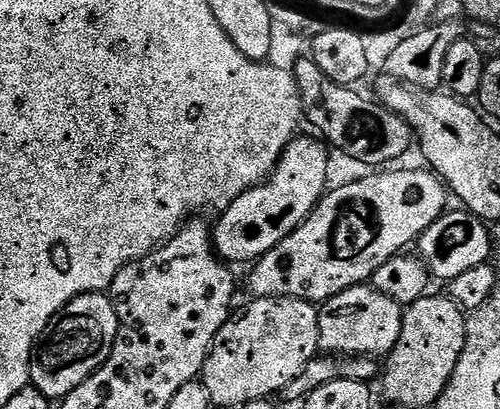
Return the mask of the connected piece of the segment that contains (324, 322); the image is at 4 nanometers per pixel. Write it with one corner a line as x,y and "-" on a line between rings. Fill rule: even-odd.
370,284
351,286
319,307
320,349
328,356
387,356
402,336
404,310

